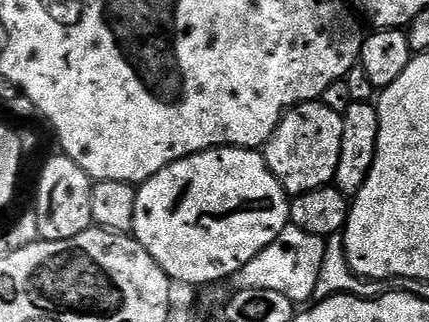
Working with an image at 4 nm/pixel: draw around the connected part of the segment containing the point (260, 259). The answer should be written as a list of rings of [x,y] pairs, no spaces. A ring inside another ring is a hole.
[[[288,225],[276,240],[257,254],[247,265],[231,275],[229,284],[236,290],[264,289],[288,296],[296,304],[302,304],[314,299],[317,279],[324,263],[326,239],[313,236],[312,233],[302,232],[296,226]]]

